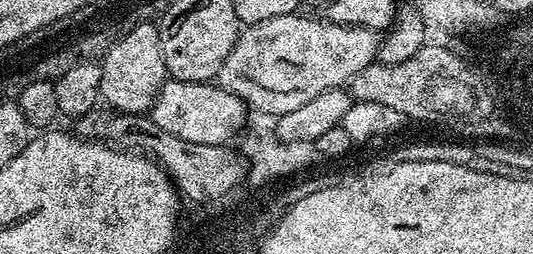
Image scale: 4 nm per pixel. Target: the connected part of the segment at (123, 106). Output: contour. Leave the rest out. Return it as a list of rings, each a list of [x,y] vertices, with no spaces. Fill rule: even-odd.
[[[138,25],[137,31],[123,43],[115,44],[112,54],[106,57],[102,69],[101,99],[109,102],[108,106],[114,112],[140,116],[141,111],[148,112],[152,108],[166,82],[167,72],[157,25]]]

